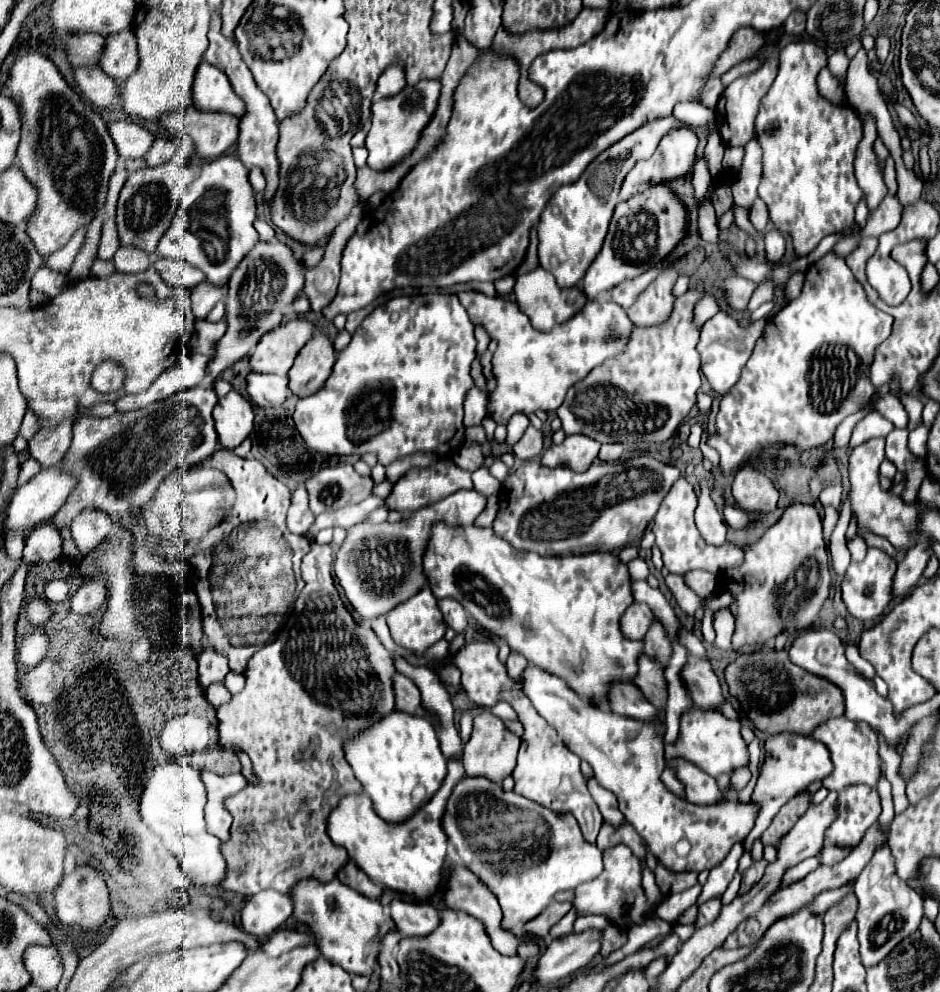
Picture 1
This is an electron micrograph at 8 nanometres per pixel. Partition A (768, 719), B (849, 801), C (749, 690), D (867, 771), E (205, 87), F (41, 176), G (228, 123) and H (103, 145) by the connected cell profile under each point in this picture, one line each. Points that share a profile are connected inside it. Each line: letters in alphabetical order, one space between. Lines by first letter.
A C
B
D
E
F H
G

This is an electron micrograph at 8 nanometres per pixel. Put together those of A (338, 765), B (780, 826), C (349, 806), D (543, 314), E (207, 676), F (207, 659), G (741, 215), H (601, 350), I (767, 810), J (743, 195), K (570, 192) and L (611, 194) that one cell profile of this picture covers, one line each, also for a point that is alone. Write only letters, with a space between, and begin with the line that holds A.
A
B
C
D
E F
G
H
I
J
K L

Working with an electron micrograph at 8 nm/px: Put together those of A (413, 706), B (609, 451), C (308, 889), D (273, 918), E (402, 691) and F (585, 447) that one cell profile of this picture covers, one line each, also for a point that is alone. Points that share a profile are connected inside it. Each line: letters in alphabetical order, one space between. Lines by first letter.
A E
B
C
D
F

